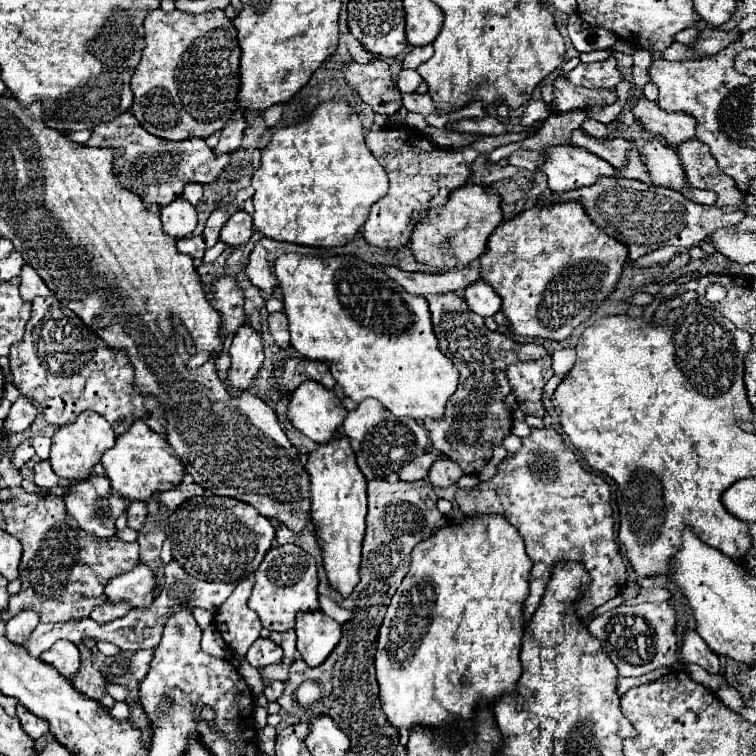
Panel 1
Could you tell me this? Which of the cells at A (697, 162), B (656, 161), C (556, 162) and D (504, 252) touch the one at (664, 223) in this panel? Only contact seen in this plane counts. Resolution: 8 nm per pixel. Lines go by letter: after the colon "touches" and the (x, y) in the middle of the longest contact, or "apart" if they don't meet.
A: touches (732, 207)
B: touches (666, 187)
C: touches (581, 186)
D: touches (591, 220)

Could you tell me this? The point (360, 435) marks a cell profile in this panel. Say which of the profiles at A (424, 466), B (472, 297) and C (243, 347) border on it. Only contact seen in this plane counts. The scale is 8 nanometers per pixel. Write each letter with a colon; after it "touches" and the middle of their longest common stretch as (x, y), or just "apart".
A: touches (413, 459)
B: apart
C: apart

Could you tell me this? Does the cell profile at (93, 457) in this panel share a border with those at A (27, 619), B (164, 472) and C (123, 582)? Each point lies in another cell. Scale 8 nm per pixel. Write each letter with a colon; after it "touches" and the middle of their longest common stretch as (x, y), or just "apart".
A: apart
B: touches (108, 448)
C: apart

